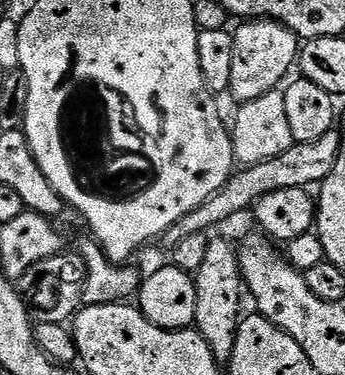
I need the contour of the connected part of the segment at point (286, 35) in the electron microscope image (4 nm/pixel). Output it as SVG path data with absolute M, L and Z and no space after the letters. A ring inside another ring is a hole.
M245 21L238 25L233 33L235 59L231 59L229 93L237 103L244 103L267 95L290 76L289 68L294 68L299 57L299 38L278 21Z

